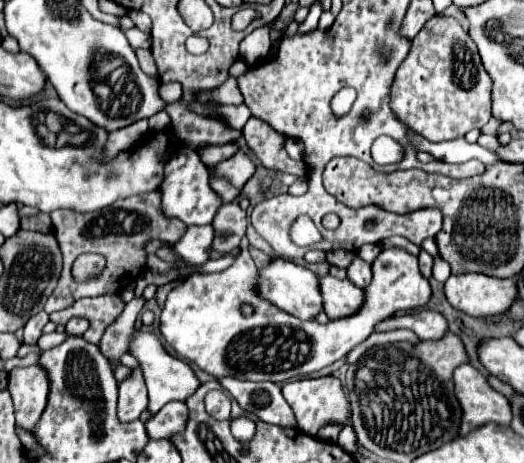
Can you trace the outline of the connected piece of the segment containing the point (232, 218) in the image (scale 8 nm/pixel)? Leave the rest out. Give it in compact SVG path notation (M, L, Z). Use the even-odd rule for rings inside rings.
M227 203L221 205L217 217L213 217L213 251L227 255L235 249L239 249L243 237L245 237L245 211L239 207L239 203Z

